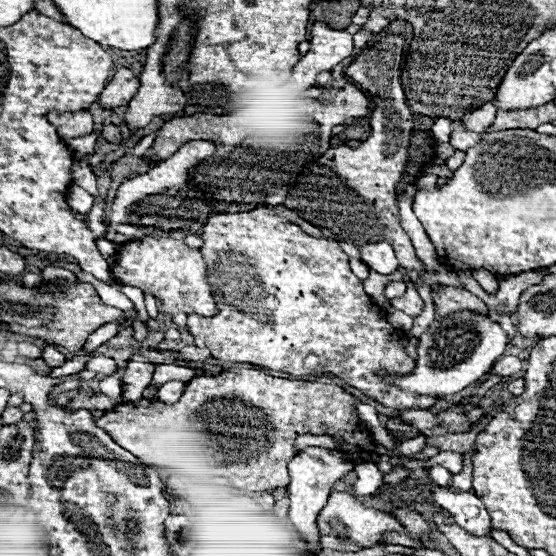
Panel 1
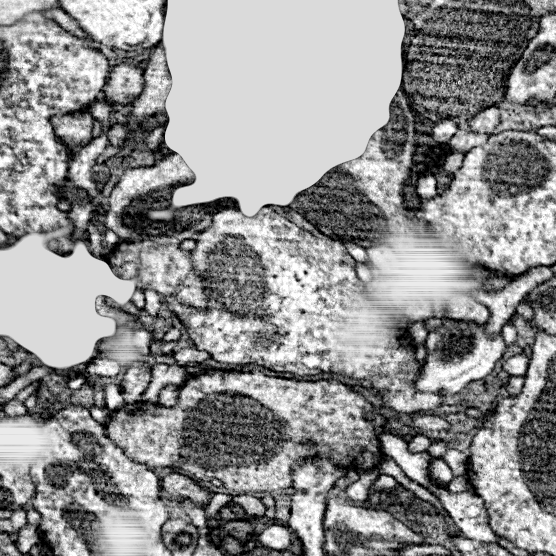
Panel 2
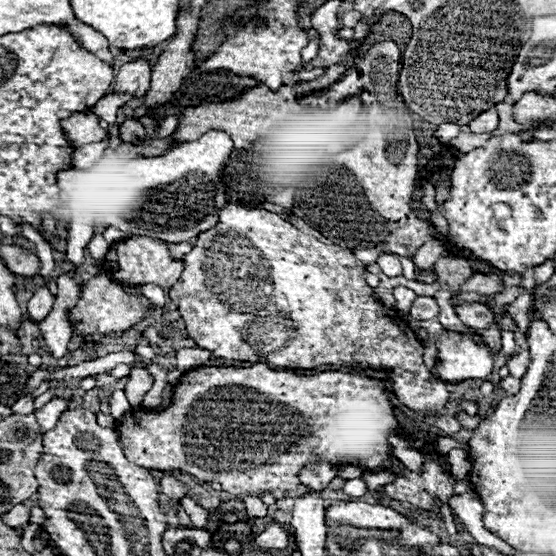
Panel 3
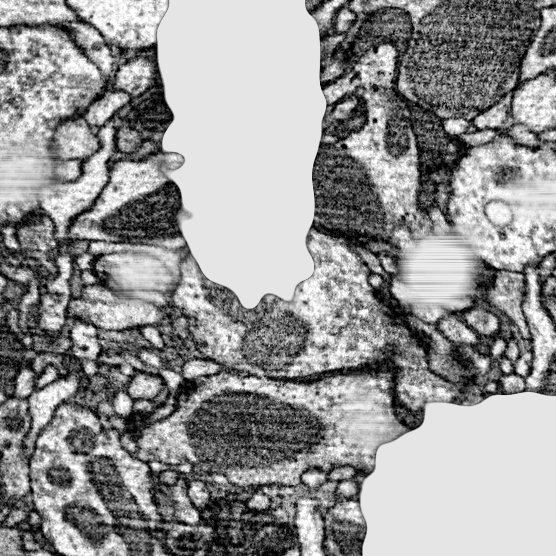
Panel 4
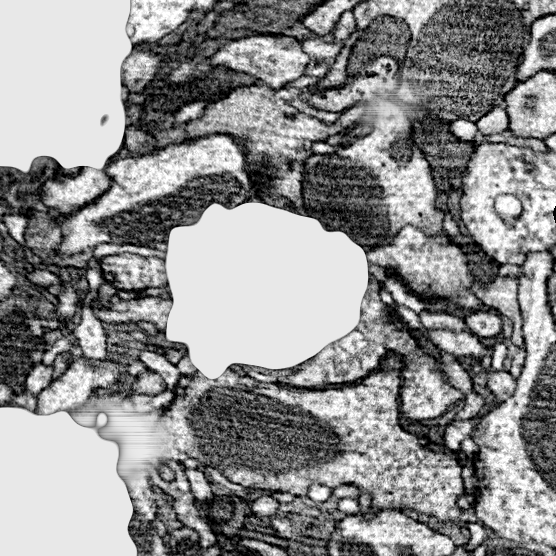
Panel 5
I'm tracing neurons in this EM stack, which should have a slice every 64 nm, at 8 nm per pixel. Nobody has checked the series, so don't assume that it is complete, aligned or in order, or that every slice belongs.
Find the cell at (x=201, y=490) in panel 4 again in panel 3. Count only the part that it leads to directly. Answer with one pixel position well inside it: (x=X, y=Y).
(x=199, y=517)

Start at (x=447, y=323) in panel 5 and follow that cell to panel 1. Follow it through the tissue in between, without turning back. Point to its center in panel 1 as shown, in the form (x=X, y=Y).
(x=411, y=304)

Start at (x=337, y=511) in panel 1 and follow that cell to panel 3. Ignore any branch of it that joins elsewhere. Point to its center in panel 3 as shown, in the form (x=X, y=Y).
(x=374, y=538)

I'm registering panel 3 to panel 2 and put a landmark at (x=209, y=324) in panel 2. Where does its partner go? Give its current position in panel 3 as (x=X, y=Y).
(x=210, y=320)

